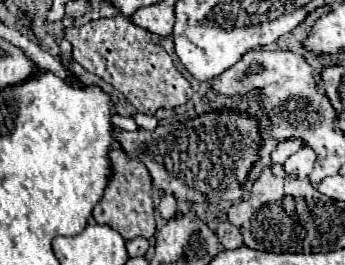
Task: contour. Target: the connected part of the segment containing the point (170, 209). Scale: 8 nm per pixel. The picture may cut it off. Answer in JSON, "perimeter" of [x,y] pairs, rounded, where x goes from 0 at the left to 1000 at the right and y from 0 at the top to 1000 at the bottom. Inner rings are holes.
{"perimeter":[[[475,732],[464,747],[464,770],[458,770],[458,800],[475,830],[493,830],[504,815],[504,800],[516,792],[516,770],[510,770],[510,747],[499,732]]]}

